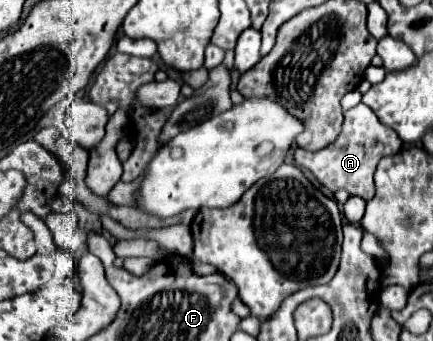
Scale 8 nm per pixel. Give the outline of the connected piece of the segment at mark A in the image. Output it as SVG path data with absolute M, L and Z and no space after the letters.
M359 103L357 107L353 107L345 113L343 131L333 145L329 145L327 149L315 151L315 153L297 149L295 163L299 167L307 167L317 177L317 181L323 187L327 187L329 191L345 189L351 195L357 195L357 197L369 201L375 195L373 173L375 173L379 159L385 155L395 155L401 147L403 147L403 141L399 139L399 135L393 129L387 129L367 105Z

